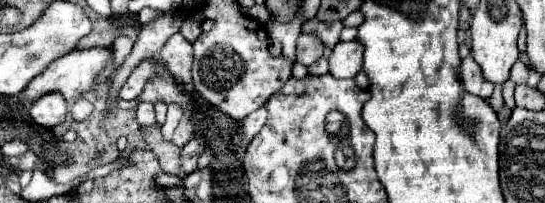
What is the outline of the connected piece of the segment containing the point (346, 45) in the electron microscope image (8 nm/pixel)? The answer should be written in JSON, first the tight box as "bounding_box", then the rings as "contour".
{"bounding_box":[328,40,362,78],"contour":[[[356,40],[338,42],[328,58],[330,74],[334,78],[354,78],[362,70],[362,46]]]}

